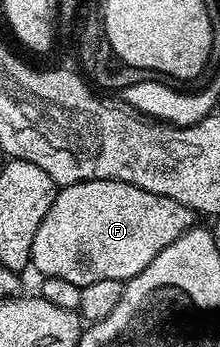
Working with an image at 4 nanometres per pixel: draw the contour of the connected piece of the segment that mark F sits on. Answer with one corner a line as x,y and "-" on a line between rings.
88,180
87,182
77,182
71,186
61,187
55,193
52,208
48,208
48,216
44,216
44,220
40,224
40,228
36,228
36,240
32,240
32,256
30,257
30,266
39,270
42,278
59,278
60,280
68,280
71,284
84,287
92,284
95,280
120,280
125,283
127,278
136,276
140,272
144,272
144,268
148,268
148,264
152,264
152,260
156,260
156,256
160,252
164,252
164,248
168,248
168,244
172,244
172,240
180,237
185,230
191,229
195,225
196,215
184,204
180,204
176,200
168,200
168,196
160,196
156,192
148,192
144,188
136,188
127,182
117,182
116,180

